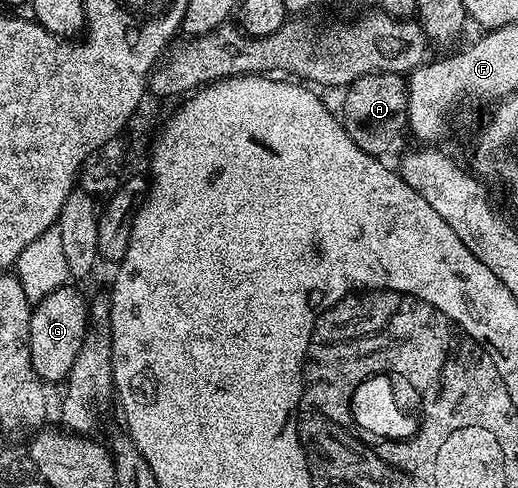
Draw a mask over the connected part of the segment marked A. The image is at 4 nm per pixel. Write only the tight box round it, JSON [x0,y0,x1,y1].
[343,71,408,157]

